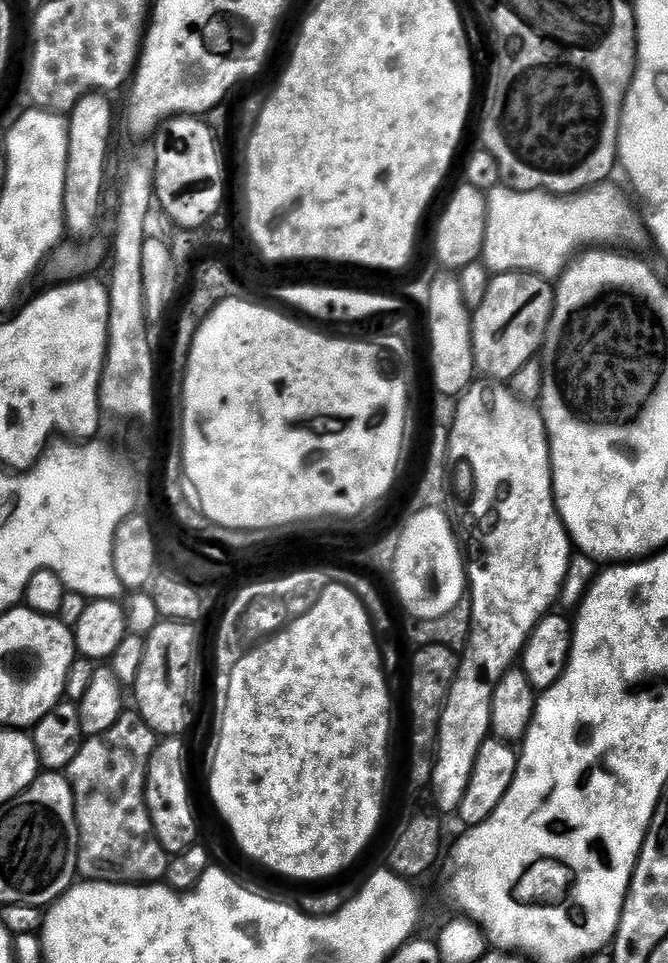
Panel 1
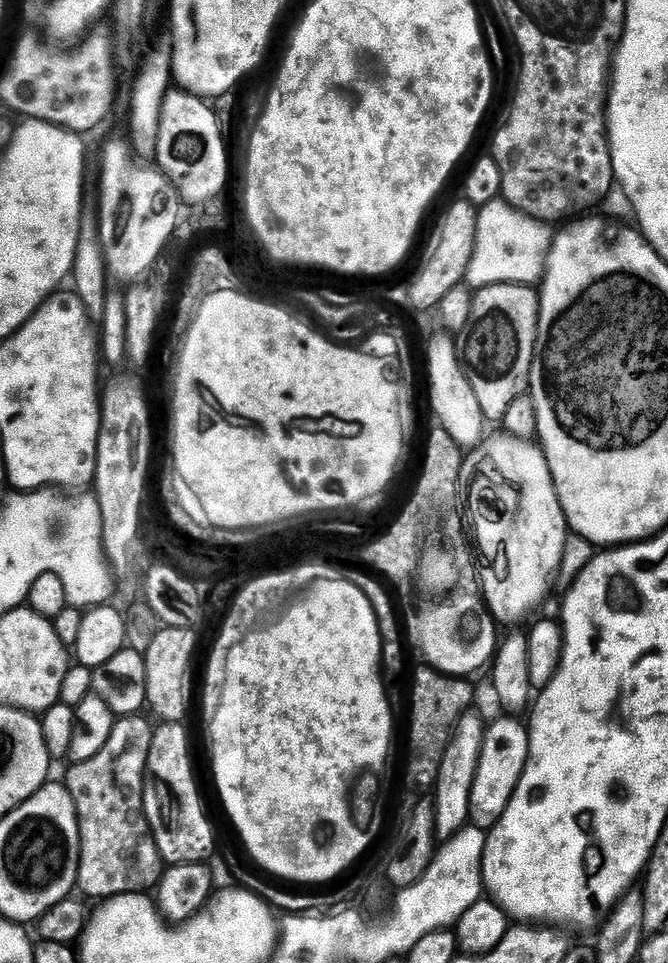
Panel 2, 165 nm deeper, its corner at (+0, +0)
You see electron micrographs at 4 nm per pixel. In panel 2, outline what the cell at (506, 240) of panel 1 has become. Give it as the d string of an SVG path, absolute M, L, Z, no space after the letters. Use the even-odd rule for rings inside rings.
M500 198L481 207L476 214L476 241L468 267L467 283L476 290L492 284L539 285L544 279L554 239L553 229L548 228L551 227L545 221L511 208Z

